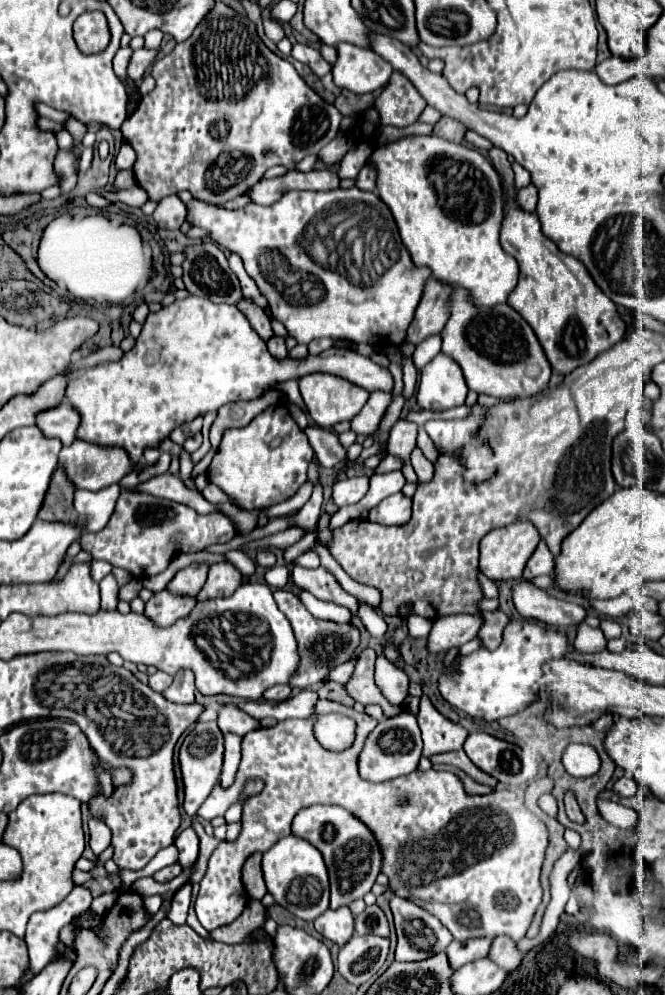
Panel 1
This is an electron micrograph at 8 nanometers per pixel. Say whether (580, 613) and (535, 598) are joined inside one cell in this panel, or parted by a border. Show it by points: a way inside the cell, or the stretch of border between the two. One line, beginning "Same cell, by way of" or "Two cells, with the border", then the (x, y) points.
Same cell, by way of (554, 604)

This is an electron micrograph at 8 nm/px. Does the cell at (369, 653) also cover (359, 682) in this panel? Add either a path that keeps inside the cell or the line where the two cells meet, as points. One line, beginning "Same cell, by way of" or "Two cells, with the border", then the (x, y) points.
Same cell, by way of (363, 666)

